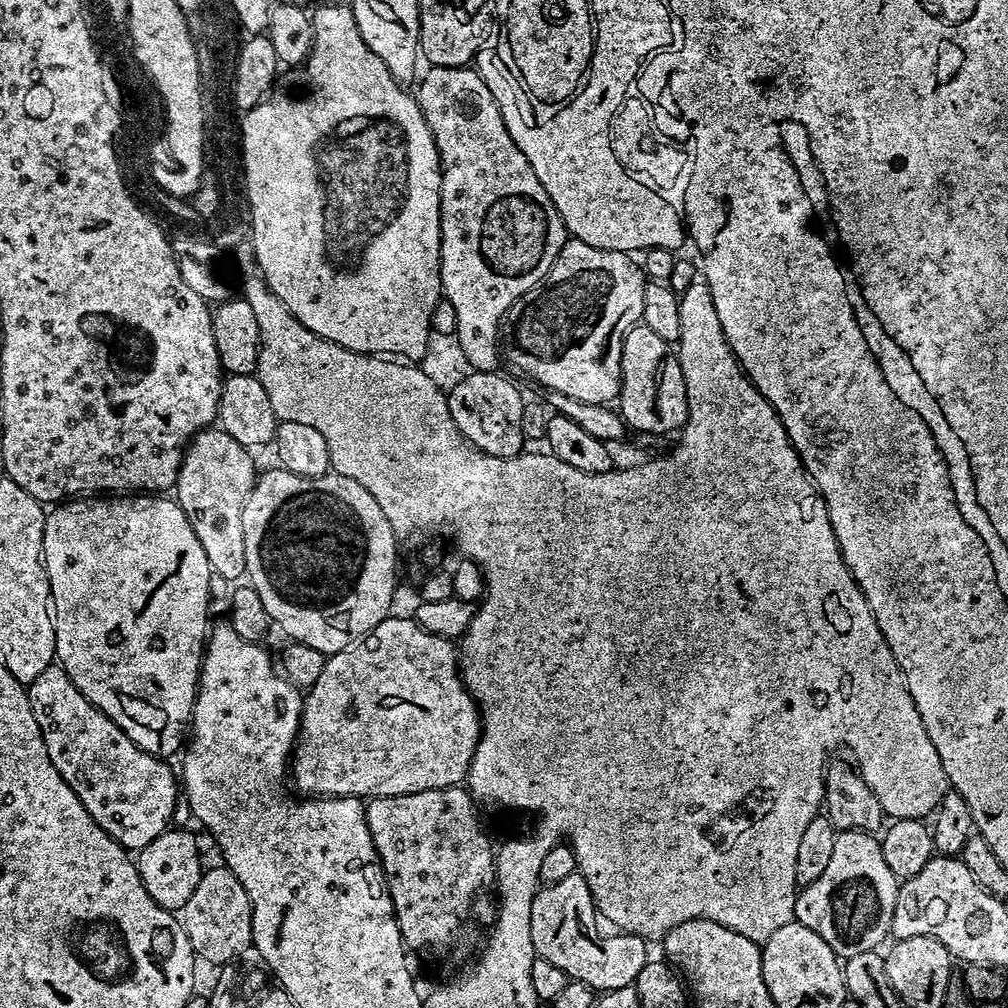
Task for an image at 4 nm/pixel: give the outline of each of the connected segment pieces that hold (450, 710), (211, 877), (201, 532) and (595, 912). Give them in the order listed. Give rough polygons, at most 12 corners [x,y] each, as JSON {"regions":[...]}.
{"regions":[[[389,615],[325,659],[308,798],[463,785],[480,710],[453,641]],[[209,867],[182,923],[201,961],[252,944],[252,903],[229,868]],[[209,426],[175,499],[214,570],[240,536],[258,479],[253,453]],[[573,874],[537,891],[539,959],[594,990],[635,985],[645,937],[614,930]]]}

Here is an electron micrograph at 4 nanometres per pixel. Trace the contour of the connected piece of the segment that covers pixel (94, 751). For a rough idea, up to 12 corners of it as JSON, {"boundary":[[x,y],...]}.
{"boundary":[[59,663],[27,685],[50,762],[126,850],[173,823],[178,776]]}

